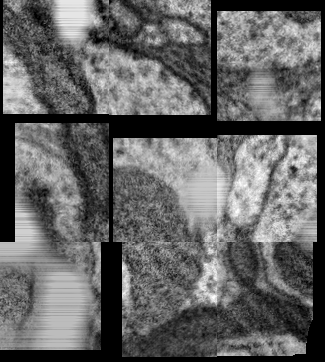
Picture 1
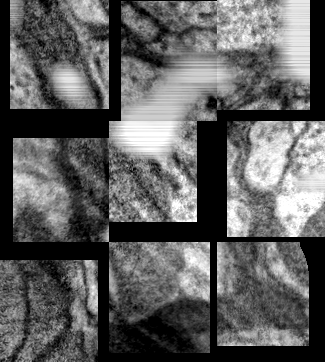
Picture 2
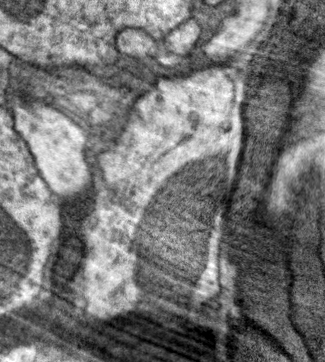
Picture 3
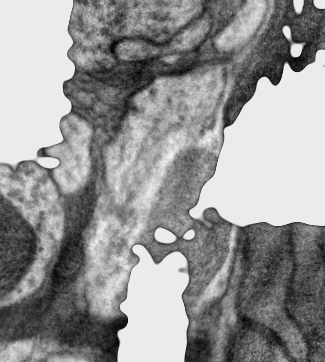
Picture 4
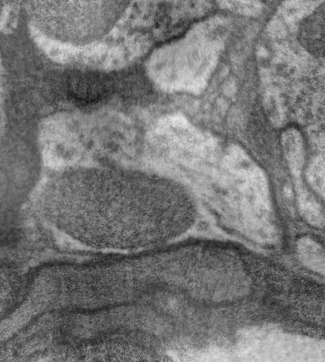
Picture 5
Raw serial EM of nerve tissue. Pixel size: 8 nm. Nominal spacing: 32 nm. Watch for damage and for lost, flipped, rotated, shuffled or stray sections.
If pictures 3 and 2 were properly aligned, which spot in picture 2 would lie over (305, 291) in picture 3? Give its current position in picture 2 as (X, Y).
(11, 304)

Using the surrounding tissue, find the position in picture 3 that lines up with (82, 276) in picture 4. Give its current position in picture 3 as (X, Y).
(82, 271)

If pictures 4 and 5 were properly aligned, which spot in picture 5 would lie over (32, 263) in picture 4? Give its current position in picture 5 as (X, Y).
(74, 45)

